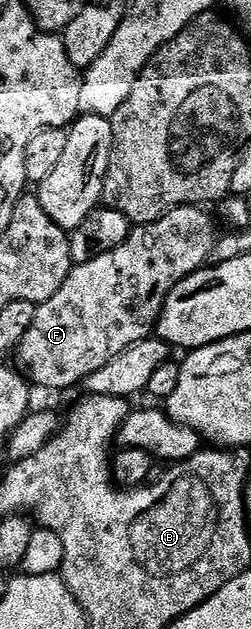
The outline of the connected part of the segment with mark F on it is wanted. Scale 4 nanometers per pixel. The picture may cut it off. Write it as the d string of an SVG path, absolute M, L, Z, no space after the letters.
M200 206L175 207L162 219L134 226L119 249L111 249L111 253L103 253L103 257L95 257L95 261L76 264L67 281L59 285L59 293L38 306L31 329L27 329L23 341L17 346L16 366L26 380L53 391L65 391L76 383L77 386L84 384L95 369L103 369L103 365L119 357L119 353L131 345L150 338L156 332L171 289L210 262L219 231L213 228L213 219L205 211L208 210Z

